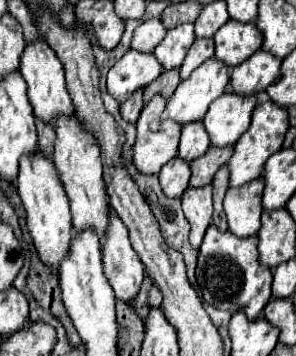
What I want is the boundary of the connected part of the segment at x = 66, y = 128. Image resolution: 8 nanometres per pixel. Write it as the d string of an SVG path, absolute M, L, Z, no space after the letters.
M62 119L56 127L56 147L54 147L54 165L58 171L58 177L64 185L66 197L70 201L72 211L72 225L76 233L82 233L86 229L92 229L100 241L106 239L108 233L108 219L110 219L110 207L108 207L108 195L102 179L102 161L100 151L94 141L94 137L82 129L78 119Z

